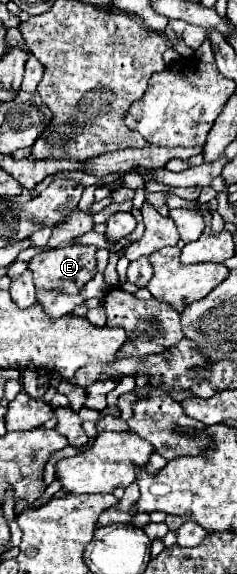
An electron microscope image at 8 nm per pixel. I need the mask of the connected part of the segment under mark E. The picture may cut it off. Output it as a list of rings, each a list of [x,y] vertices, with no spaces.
[[[66,245],[50,251],[40,251],[28,269],[34,273],[36,289],[62,289],[78,295],[80,289],[96,275],[96,247]]]

